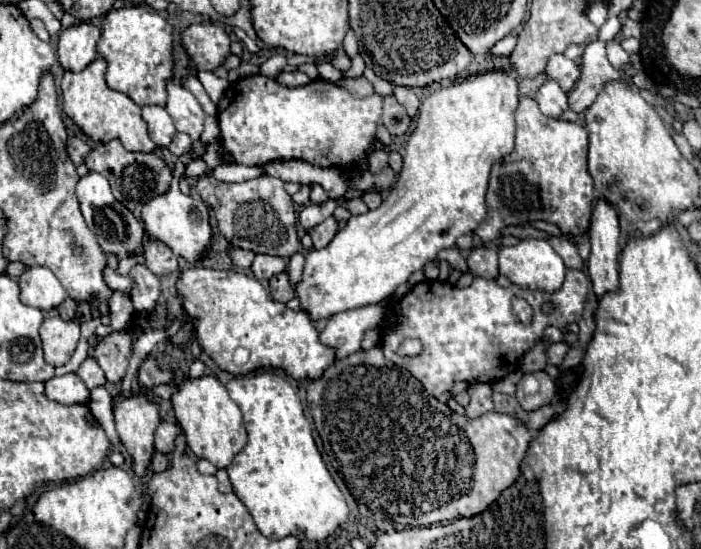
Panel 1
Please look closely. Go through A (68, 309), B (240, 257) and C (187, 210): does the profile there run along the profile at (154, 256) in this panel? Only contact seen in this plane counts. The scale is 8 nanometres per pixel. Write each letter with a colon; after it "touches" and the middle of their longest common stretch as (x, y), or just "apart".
A: apart
B: apart
C: touches (167, 246)

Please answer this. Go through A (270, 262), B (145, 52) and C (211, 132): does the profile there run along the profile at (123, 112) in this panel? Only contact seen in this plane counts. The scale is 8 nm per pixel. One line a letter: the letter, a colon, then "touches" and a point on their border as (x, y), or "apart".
A: apart
B: touches (113, 88)
C: apart

